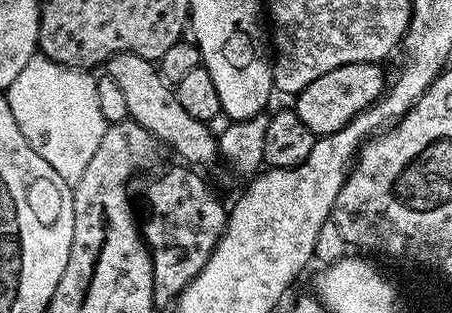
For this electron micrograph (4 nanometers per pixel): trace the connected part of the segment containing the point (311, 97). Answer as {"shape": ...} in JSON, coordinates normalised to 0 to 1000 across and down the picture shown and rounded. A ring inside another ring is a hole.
{"shape":[[[838,201],[777,204],[774,211],[748,211],[748,224],[730,224],[730,236],[712,236],[712,249],[695,249],[686,275],[677,275],[653,310],[650,351],[677,403],[701,435],[719,435],[732,422],[757,415],[801,351],[847,300],[854,278],[854,243]]]}

